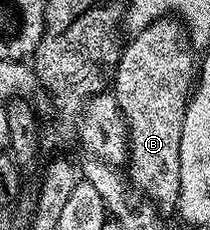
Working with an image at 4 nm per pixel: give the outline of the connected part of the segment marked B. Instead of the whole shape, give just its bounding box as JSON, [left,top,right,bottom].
[110,17,194,213]

